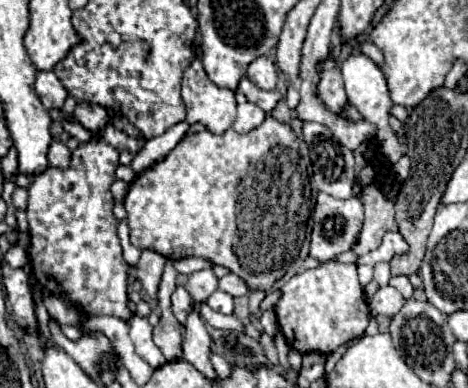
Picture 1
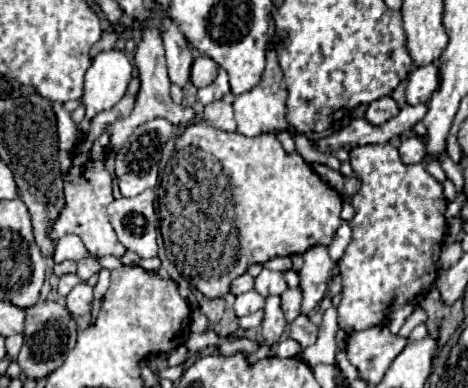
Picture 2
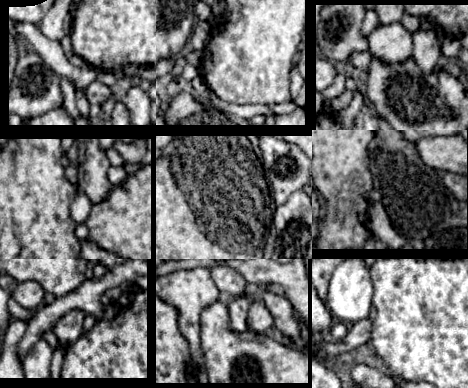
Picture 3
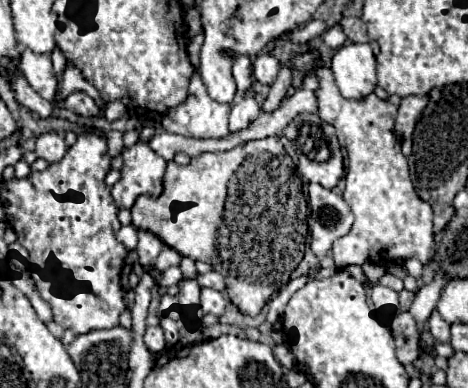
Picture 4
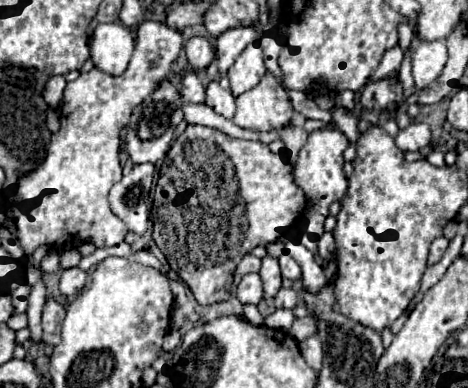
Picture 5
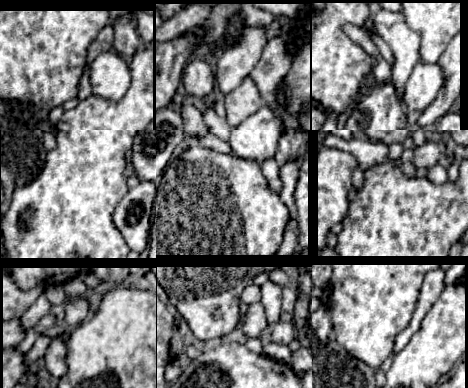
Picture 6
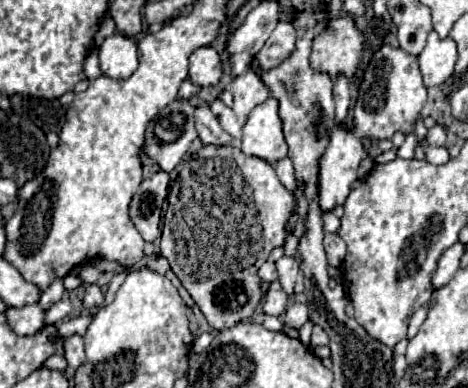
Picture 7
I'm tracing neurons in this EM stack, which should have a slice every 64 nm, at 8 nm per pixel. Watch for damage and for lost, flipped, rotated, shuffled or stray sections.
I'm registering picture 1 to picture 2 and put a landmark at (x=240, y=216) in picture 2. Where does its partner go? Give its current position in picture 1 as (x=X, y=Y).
(x=227, y=216)

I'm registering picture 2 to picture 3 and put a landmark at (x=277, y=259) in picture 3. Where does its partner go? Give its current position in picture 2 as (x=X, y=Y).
(x=169, y=121)

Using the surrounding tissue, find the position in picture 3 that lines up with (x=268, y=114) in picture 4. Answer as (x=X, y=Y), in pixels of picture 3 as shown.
(x=251, y=274)

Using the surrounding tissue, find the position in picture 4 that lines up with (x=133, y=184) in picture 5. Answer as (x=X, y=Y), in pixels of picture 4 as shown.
(x=326, y=201)

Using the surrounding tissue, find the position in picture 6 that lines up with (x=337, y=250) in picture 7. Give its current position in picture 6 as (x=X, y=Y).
(x=322, y=270)

